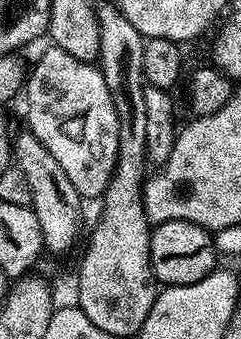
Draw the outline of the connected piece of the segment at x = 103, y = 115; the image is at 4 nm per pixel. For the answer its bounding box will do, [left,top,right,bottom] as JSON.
[24,45,118,199]

